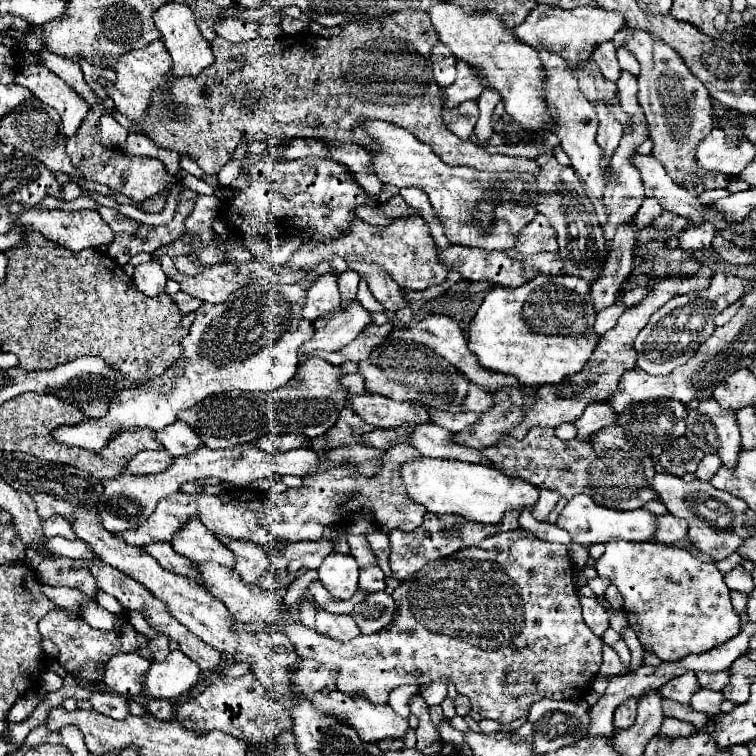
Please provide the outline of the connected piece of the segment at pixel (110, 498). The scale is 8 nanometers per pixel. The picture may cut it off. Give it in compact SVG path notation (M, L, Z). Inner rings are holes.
M247 444L247 446L235 446L235 448L227 448L227 450L211 450L211 448L199 448L195 454L191 456L183 456L183 458L173 458L173 464L159 472L159 474L147 474L147 476L133 476L133 474L119 474L117 478L111 480L103 480L103 494L97 506L97 512L103 520L103 526L109 532L125 532L125 530L133 530L137 528L141 522L145 522L145 518L149 518L157 506L157 502L161 498L167 498L171 494L175 494L179 490L181 484L185 482L193 482L199 478L207 478L207 476L215 476L219 480L227 480L233 482L239 488L247 488L251 486L253 480L259 480L263 476L269 474L295 474L295 476L309 476L313 472L317 472L319 466L319 458L317 454L311 454L311 450L305 448L297 448L291 452L283 452L283 454L267 454L261 448L257 448L255 444Z

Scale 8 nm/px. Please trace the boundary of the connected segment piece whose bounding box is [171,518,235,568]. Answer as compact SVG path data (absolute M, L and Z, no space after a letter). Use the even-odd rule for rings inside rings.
M189 518L183 530L175 532L171 546L177 554L193 562L219 562L221 566L235 568L235 556L209 532L199 518Z

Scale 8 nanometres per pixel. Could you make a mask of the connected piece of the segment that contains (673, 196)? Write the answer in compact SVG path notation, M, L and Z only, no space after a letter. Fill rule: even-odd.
M633 154L631 156L633 166L641 172L641 180L645 186L645 198L657 198L657 202L663 206L663 210L679 214L683 218L691 218L691 222L699 224L701 220L715 224L719 230L725 228L725 222L709 208L699 204L697 196L681 186L677 186L667 172L663 170L661 162L653 156Z

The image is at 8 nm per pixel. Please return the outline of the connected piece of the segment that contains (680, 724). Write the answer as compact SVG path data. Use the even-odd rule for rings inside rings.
M665 718L663 724L661 724L661 730L659 730L659 734L669 736L669 738L691 736L695 732L697 732L697 728L691 722L683 722L683 720L677 720L677 718Z

